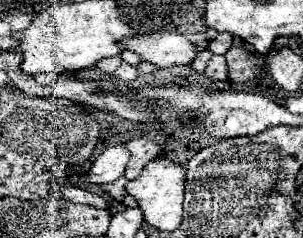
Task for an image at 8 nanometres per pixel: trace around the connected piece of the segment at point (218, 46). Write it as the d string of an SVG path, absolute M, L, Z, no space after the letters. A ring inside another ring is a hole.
M229 32L218 33L217 37L211 41L208 49L214 55L225 55L233 45L233 36Z

